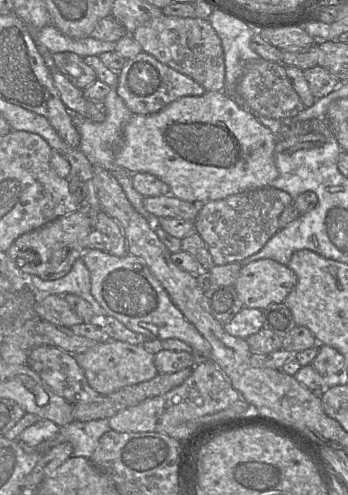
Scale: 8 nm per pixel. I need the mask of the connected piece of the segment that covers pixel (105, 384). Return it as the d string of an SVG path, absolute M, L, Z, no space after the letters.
M109 340L98 343L84 353L75 354L75 359L82 368L89 386L101 395L109 395L126 386L154 378L158 374L154 364L154 355L143 345Z

